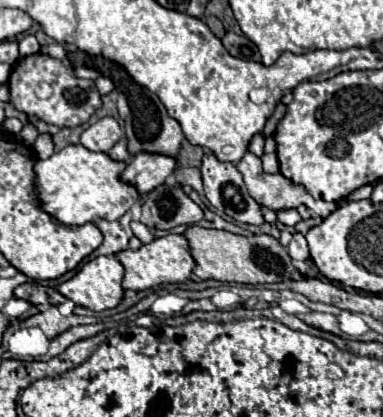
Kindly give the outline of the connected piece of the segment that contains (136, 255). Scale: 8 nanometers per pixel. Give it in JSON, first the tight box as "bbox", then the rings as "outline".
{"bbox":[116,234,194,290],"outline":[[[166,234],[162,238],[152,240],[150,244],[144,244],[138,250],[122,250],[116,254],[120,264],[124,266],[124,278],[122,286],[128,290],[148,290],[160,284],[170,284],[170,282],[186,282],[192,276],[194,268],[194,258],[188,250],[188,242],[180,234]]]}

